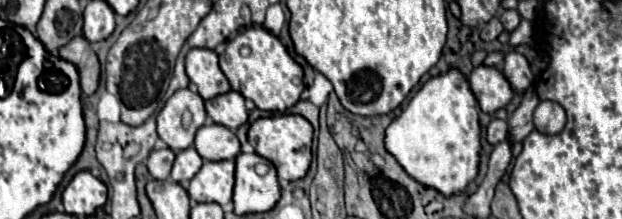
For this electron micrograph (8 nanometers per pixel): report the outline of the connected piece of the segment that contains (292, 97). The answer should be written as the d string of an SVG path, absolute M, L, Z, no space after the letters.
M262 26L248 28L246 32L232 38L226 44L226 50L220 54L220 68L226 74L232 90L242 94L246 100L252 100L254 106L264 110L264 112L286 112L288 108L292 108L300 100L300 94L304 90L304 72L302 72L302 68L292 60L292 56L286 52L284 44Z

